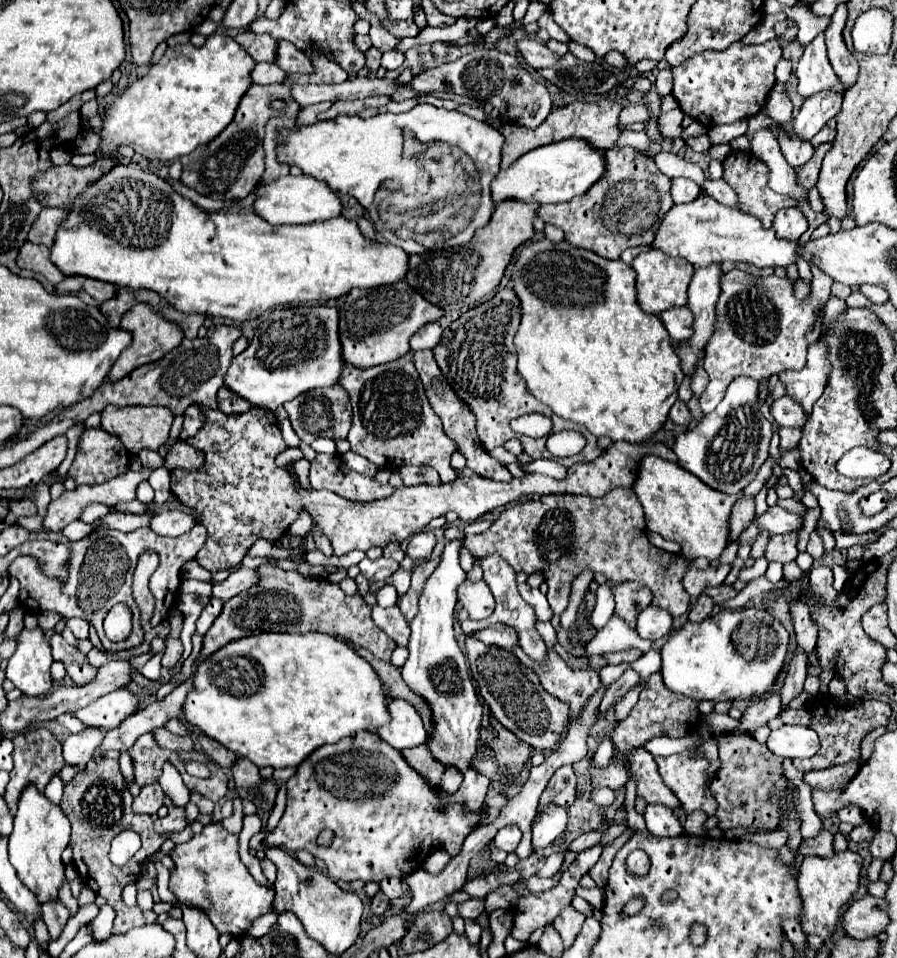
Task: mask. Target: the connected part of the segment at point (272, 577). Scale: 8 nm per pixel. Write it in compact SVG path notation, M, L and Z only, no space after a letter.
M272 564L260 566L258 572L262 574L258 586L252 586L250 590L240 592L238 596L224 602L222 614L204 636L204 648L196 664L232 640L270 630L286 634L302 634L310 630L326 632L330 636L350 640L354 646L370 650L378 660L390 660L396 644L372 622L370 606L362 600L362 596L348 596L338 588L338 584L304 578L300 572L286 572Z

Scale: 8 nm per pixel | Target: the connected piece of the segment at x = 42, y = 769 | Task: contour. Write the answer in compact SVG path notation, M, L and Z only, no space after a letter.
M38 728L38 730L24 732L24 734L16 734L12 738L12 742L14 742L14 770L10 772L10 782L6 786L4 802L10 810L10 814L14 816L22 790L32 784L38 788L38 792L44 792L44 788L52 780L52 776L56 776L62 770L64 758L62 758L62 746L60 746L58 738L48 728Z

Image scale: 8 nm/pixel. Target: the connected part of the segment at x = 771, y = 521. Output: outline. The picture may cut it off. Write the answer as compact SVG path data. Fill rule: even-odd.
M780 506L768 508L760 518L756 518L756 524L766 528L770 534L786 534L786 532L796 532L802 528L802 518L796 514L786 512Z

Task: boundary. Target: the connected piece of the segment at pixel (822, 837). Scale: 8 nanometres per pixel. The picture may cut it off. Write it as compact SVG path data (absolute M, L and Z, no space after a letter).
M822 830L818 836L814 836L810 840L802 840L800 842L800 854L804 854L804 856L822 856L822 858L832 856L834 854L832 834L828 830Z

